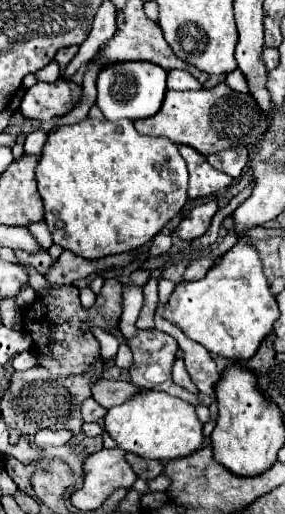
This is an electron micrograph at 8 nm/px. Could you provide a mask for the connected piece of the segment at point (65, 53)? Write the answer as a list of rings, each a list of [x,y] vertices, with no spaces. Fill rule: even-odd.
[[[67,46],[67,48],[61,48],[61,50],[55,54],[55,60],[57,60],[59,66],[61,66],[61,72],[63,72],[63,66],[67,66],[67,62],[77,54],[77,50],[79,50],[79,46]]]

